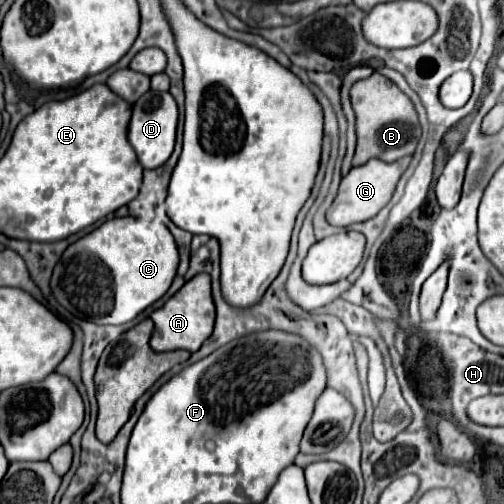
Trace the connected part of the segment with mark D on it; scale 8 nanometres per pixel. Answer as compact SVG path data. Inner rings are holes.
M147 91L143 97L137 99L137 103L133 105L127 137L143 169L157 169L171 157L175 145L175 129L177 129L177 103L169 91L167 93Z

